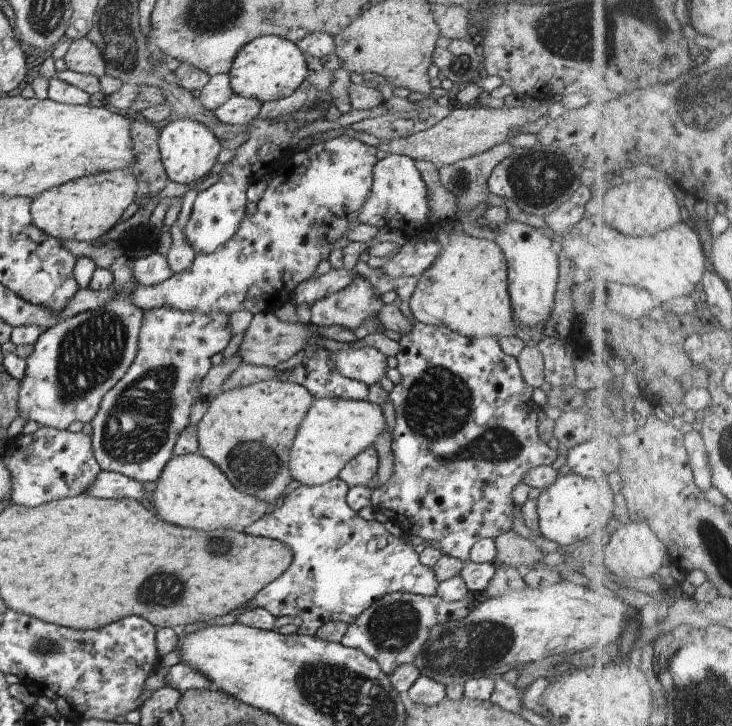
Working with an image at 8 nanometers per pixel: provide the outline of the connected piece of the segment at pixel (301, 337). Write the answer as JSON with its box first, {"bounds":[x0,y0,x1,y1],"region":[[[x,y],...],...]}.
{"bounds":[222,312,320,367],"region":[[[266,312],[266,314],[255,314],[247,329],[229,339],[226,348],[224,348],[222,361],[230,360],[232,356],[238,353],[245,364],[256,366],[275,367],[280,362],[290,360],[292,356],[297,355],[300,350],[304,349],[308,340],[314,336],[320,335],[314,328],[302,326],[302,323],[282,322],[276,318],[275,313]]]}

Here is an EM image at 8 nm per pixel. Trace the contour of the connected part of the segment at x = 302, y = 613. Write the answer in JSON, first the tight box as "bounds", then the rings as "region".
{"bounds":[243,477,439,636],"region":[[[336,477],[331,481],[325,482],[321,485],[316,486],[298,486],[292,493],[286,495],[284,497],[284,504],[282,504],[282,508],[270,507],[260,520],[257,520],[252,524],[252,526],[248,526],[246,530],[243,530],[244,534],[252,534],[252,536],[260,536],[266,537],[274,540],[280,540],[280,542],[284,542],[290,550],[292,550],[292,556],[294,556],[294,560],[292,560],[292,564],[288,566],[288,570],[279,576],[274,582],[271,582],[263,588],[254,598],[252,598],[252,602],[248,602],[248,606],[252,606],[252,608],[266,608],[270,614],[274,614],[276,618],[280,616],[300,616],[303,622],[299,626],[299,632],[302,634],[315,636],[316,632],[318,632],[318,628],[320,626],[324,626],[326,622],[344,622],[347,625],[350,622],[354,622],[370,604],[374,600],[380,600],[382,596],[385,594],[390,594],[390,592],[411,592],[412,594],[425,596],[425,597],[433,597],[436,596],[436,589],[438,588],[439,582],[436,580],[435,572],[433,568],[424,566],[419,560],[419,554],[414,550],[413,546],[408,544],[407,540],[404,539],[403,536],[398,537],[391,534],[386,528],[384,524],[378,522],[377,520],[367,521],[362,519],[357,512],[354,512],[348,506],[346,502],[346,494],[348,494],[349,486],[340,478]]]}

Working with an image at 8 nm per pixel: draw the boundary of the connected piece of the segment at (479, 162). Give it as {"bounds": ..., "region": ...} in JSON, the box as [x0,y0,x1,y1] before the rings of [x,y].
{"bounds":[439,143,516,221],"region":[[[510,143],[498,144],[488,152],[475,154],[439,169],[440,182],[450,194],[454,194],[458,204],[454,221],[458,221],[459,215],[478,208],[480,204],[487,204],[489,194],[487,178],[494,166],[510,156],[514,150],[516,148]]]}

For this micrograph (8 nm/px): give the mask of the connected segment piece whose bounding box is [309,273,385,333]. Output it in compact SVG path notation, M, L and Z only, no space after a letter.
M358 273L346 288L313 304L309 322L316 326L344 326L354 331L373 318L378 325L377 332L382 333L385 329L378 312L384 305L383 295L376 295L370 280Z

